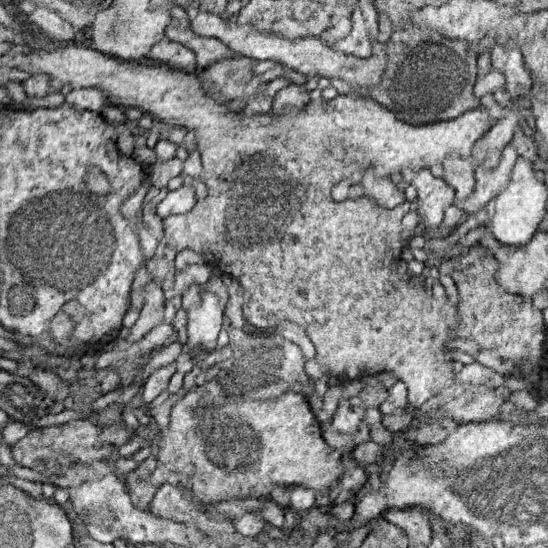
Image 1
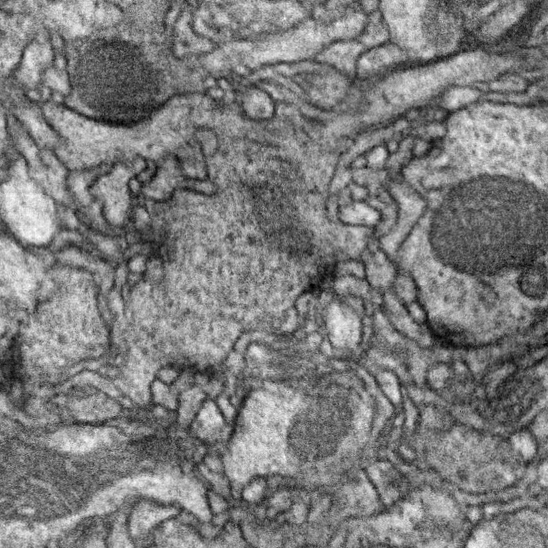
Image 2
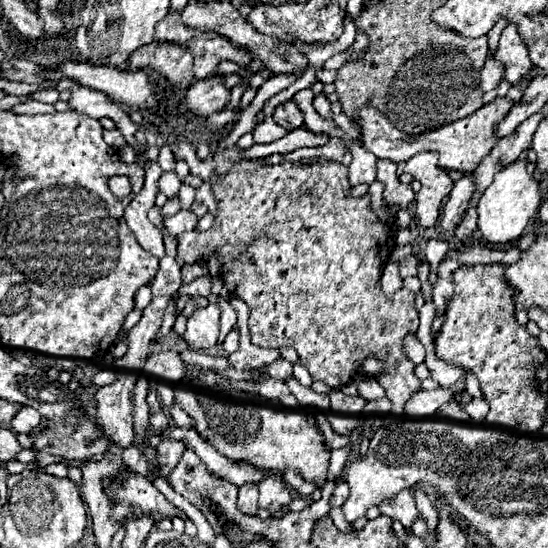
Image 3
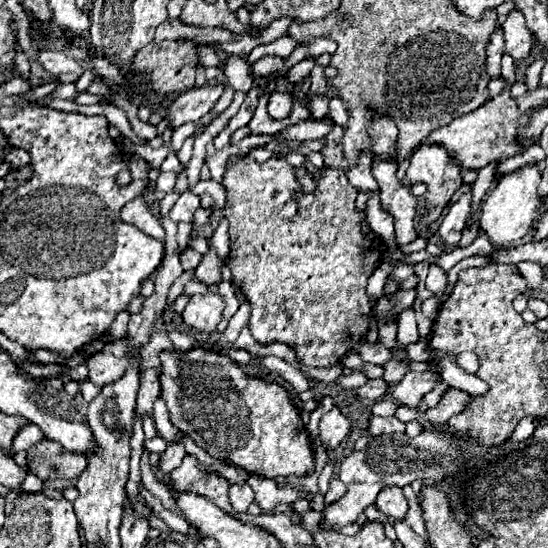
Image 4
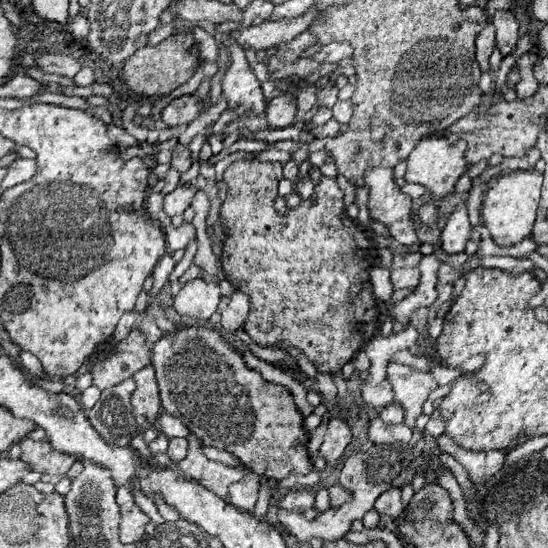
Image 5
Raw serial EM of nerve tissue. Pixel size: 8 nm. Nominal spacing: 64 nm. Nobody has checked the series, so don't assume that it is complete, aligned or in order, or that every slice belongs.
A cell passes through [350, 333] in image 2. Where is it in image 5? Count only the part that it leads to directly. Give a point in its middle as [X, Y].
[198, 299]

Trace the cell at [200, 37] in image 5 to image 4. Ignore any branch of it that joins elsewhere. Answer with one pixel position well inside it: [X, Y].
[207, 55]

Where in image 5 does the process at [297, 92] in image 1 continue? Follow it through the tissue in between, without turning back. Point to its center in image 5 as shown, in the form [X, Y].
[281, 113]

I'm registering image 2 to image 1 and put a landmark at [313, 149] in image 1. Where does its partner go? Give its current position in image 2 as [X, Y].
[232, 148]

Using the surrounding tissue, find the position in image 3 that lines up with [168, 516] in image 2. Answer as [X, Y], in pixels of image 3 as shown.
[385, 512]

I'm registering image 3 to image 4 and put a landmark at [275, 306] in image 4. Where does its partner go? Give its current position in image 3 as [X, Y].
[275, 312]

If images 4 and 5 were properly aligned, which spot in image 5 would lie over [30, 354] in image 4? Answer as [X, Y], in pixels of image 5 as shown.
[42, 364]

